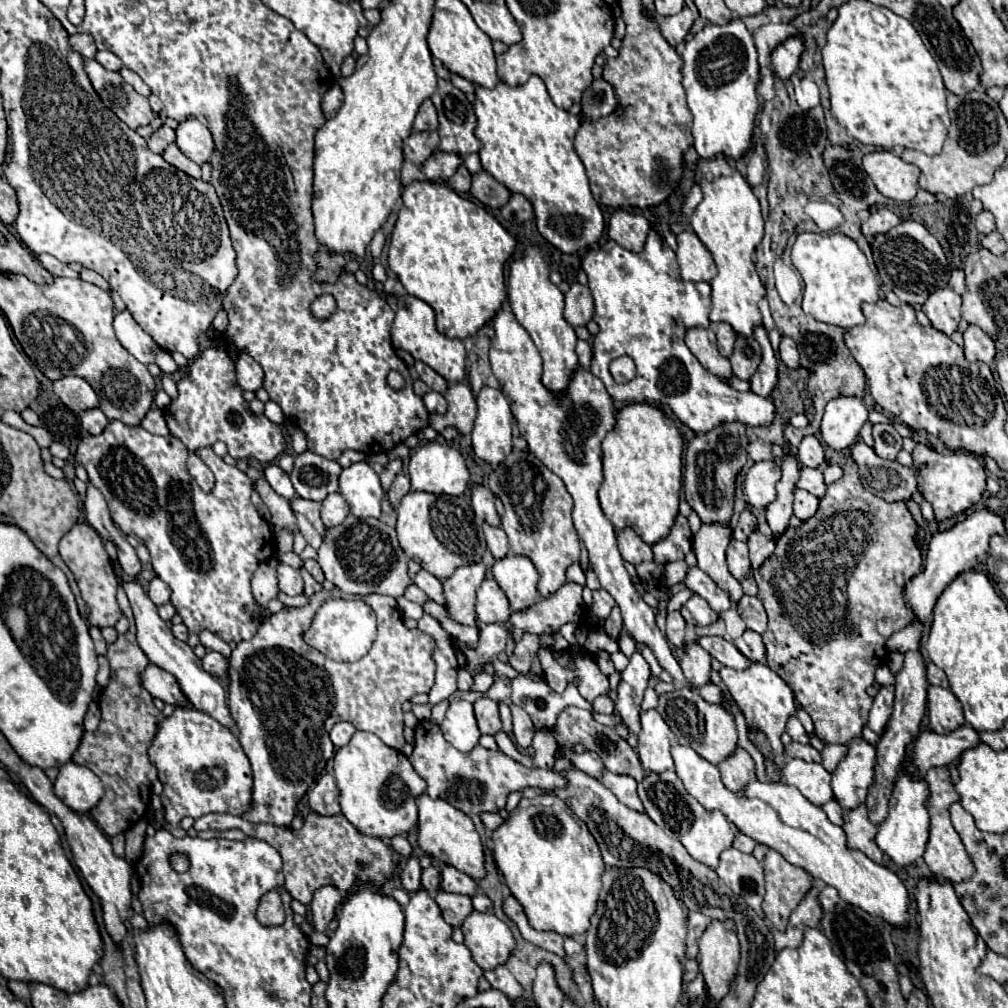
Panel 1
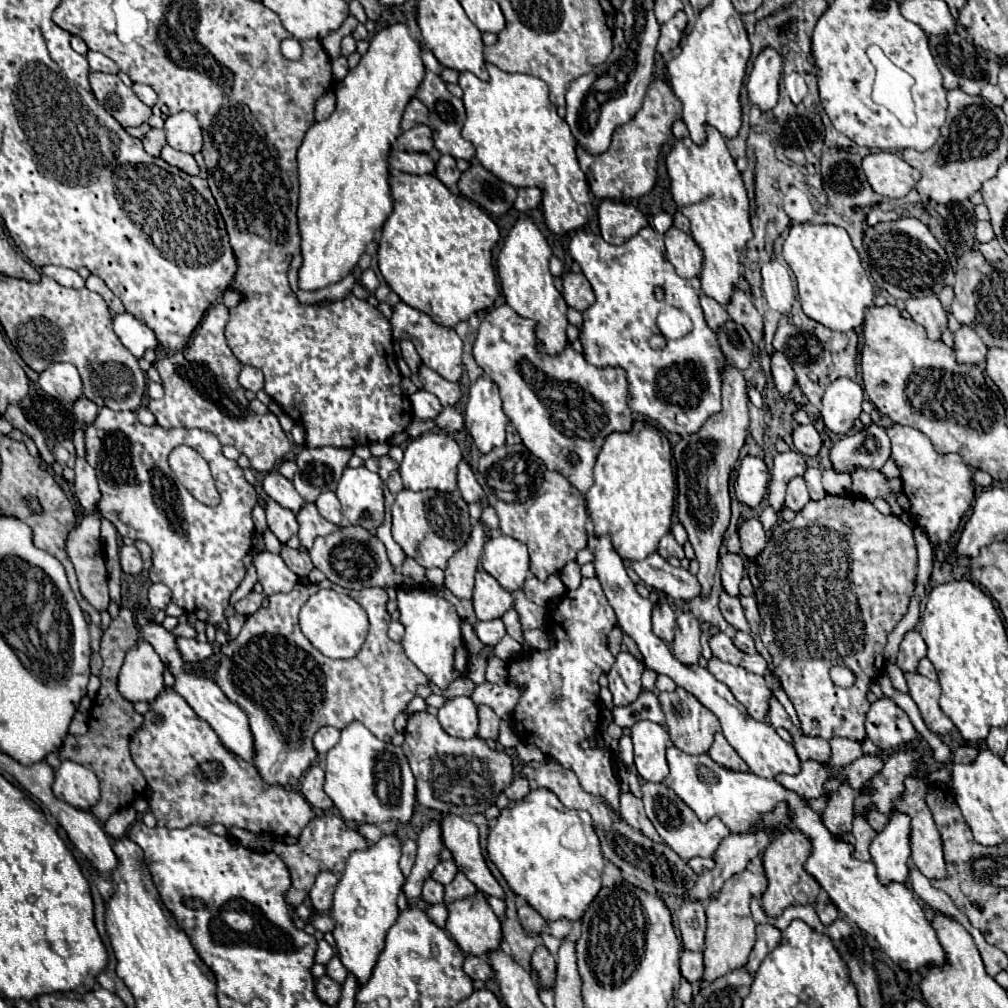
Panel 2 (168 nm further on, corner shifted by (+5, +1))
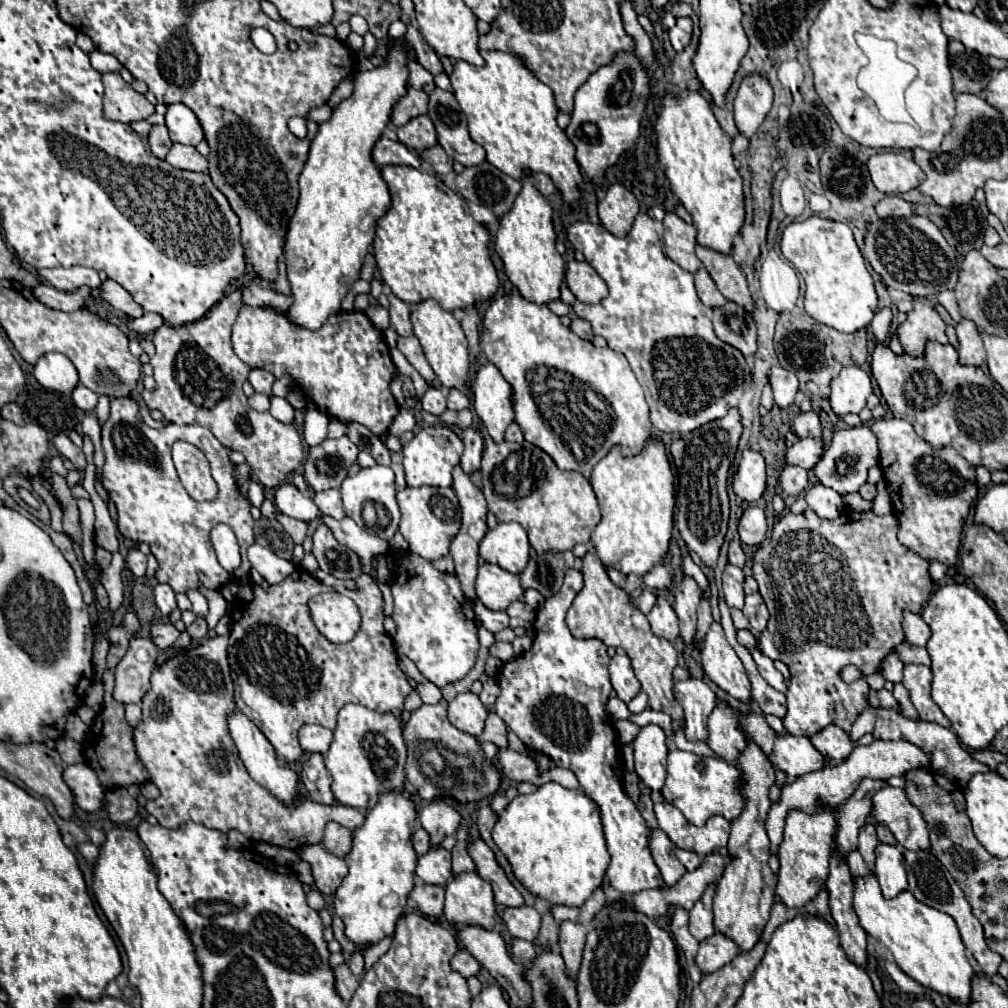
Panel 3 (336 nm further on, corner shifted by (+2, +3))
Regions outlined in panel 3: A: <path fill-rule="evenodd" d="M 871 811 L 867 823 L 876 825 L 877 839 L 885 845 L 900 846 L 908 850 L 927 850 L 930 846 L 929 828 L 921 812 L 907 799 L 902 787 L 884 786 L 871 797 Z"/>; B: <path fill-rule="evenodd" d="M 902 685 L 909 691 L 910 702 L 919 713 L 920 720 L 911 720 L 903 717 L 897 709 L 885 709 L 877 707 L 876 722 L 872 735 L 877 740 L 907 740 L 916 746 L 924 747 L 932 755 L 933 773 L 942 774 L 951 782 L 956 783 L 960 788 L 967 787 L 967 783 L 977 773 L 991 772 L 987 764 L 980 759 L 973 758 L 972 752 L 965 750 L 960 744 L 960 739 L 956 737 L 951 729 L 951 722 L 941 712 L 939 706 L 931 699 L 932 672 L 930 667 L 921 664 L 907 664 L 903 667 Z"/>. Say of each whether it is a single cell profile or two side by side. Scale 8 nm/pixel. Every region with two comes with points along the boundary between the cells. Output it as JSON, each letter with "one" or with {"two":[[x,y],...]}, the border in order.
{"A":{"two":[[876,825],[883,824],[891,832],[899,845]]},"B":{"two":[[920,720],[932,721],[950,729]]}}

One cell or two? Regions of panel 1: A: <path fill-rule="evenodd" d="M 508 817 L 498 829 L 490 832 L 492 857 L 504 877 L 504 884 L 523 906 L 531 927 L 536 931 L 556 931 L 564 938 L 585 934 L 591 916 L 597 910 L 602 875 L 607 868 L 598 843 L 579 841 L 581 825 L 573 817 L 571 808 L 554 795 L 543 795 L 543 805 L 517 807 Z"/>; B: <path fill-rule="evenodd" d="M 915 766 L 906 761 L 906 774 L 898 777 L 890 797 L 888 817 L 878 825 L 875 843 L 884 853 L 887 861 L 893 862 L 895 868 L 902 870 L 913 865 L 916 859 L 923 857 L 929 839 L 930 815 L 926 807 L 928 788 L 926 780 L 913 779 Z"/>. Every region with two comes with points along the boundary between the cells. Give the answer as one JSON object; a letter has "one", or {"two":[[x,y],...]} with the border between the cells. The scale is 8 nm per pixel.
{"A":"one","B":"one"}

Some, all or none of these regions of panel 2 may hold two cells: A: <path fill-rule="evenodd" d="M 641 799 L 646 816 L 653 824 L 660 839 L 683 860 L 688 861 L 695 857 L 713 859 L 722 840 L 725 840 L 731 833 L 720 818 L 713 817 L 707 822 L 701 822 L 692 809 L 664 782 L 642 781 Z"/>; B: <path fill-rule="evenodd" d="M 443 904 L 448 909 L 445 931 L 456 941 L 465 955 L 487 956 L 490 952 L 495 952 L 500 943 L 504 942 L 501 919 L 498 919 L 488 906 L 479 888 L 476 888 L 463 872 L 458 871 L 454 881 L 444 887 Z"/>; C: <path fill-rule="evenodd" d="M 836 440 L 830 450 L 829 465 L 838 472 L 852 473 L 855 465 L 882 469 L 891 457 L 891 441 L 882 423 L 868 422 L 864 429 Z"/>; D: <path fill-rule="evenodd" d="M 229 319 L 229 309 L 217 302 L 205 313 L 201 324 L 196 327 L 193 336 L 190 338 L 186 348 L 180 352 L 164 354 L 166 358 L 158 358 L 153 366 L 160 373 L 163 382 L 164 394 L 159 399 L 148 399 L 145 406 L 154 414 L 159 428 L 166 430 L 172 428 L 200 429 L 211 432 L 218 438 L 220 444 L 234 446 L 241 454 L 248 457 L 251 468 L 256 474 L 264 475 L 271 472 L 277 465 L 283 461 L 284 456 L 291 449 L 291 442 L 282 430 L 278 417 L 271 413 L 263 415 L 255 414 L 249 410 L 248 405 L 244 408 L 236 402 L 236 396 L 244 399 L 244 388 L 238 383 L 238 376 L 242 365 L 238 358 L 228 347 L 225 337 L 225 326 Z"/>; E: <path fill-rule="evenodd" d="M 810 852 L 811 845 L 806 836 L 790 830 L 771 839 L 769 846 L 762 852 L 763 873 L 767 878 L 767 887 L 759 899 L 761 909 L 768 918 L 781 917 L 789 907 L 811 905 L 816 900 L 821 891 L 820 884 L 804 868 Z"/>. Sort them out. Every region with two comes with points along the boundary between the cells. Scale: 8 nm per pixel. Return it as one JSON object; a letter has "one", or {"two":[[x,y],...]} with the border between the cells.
{"A":"one","B":{"two":[[478,891],[468,897],[454,901],[447,907]]},"C":"one","D":"one","E":"one"}

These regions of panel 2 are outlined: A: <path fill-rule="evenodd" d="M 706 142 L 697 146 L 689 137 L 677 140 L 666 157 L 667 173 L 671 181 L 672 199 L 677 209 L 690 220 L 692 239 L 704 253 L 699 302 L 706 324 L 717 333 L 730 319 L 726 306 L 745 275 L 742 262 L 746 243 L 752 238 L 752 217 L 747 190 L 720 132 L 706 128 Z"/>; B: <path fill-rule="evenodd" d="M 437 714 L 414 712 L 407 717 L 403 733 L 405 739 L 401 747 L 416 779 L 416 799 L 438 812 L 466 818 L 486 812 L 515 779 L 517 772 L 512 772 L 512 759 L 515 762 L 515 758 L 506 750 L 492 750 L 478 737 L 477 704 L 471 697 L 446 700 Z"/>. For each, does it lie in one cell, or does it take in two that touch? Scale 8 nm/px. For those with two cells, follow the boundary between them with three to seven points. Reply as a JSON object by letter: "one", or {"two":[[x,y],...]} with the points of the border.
{"A":{"two":[[701,293],[705,293],[725,306]]},"B":{"two":[[437,716],[439,725],[453,737],[467,739],[476,735]]}}

